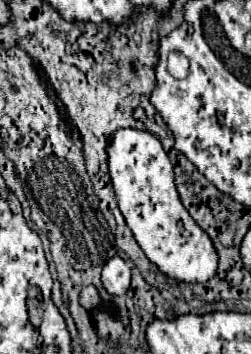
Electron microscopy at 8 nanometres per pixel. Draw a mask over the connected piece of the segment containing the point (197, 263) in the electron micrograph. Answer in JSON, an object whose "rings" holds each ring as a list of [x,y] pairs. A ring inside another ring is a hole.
{"rings":[[[124,128],[112,134],[108,156],[118,206],[146,256],[170,278],[192,284],[208,282],[216,274],[218,254],[212,238],[182,206],[174,184],[174,166],[162,142],[150,132]]]}

